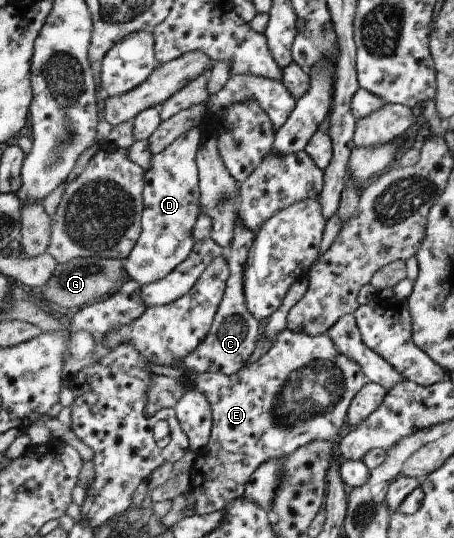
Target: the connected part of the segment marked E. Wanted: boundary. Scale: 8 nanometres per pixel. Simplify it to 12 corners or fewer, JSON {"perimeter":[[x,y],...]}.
{"perimeter":[[287,328],[235,375],[189,472],[195,515],[252,474],[334,441],[368,383],[328,333]]}

